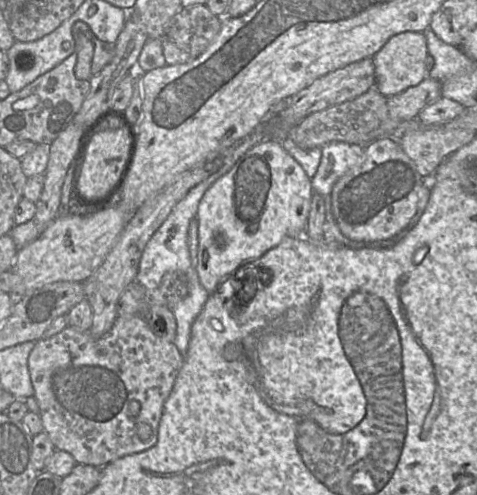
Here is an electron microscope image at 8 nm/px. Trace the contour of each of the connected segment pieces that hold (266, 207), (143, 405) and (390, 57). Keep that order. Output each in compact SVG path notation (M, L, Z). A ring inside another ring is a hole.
M267 138L245 152L200 200L196 271L209 294L242 265L258 259L284 237L302 237L313 196L311 179L280 141Z
M138 314L133 316L117 317L111 330L100 338L94 338L89 331L80 331L72 327L66 327L61 332L50 338L41 338L28 357L28 369L31 382L34 388L34 397L39 405L39 412L43 424L43 431L47 433L55 449L64 450L70 453L78 464L91 465L102 468L110 462L123 456L142 452L155 446L158 440L159 422L162 416L164 403L169 397L179 371L183 365L184 357L173 342L166 341L156 336L150 329L147 322ZM131 401L140 403L140 411L137 416L129 416L129 404ZM145 422L151 426L152 435L149 440L142 441L136 432L136 424Z
M406 31L392 36L372 58L375 66L375 86L385 97L394 96L415 86L427 77L427 40L423 32Z

